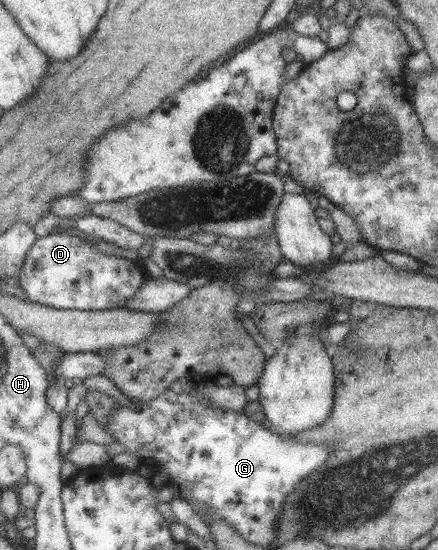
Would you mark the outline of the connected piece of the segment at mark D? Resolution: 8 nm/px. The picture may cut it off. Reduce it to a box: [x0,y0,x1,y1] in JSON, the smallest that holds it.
[17,233,149,310]

